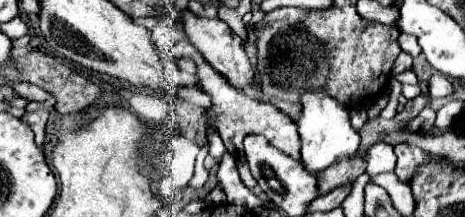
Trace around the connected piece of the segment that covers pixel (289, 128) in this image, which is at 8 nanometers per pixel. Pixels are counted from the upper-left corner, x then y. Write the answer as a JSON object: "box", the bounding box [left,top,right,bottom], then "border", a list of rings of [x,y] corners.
{"box":[185,39,299,189],"border":[[[185,39],[185,57],[191,57],[197,61],[197,75],[199,75],[199,89],[205,91],[211,101],[213,101],[213,109],[211,109],[211,115],[209,119],[215,123],[227,151],[235,157],[237,161],[237,169],[239,169],[239,177],[243,179],[245,187],[253,189],[257,183],[255,183],[255,177],[251,175],[249,167],[247,167],[247,159],[245,159],[245,153],[243,153],[243,139],[247,135],[263,135],[273,147],[277,147],[279,151],[287,153],[289,157],[293,157],[295,161],[299,161],[299,135],[297,135],[297,127],[293,123],[293,119],[285,113],[281,113],[279,109],[275,109],[271,103],[263,103],[263,101],[257,101],[257,99],[251,99],[247,97],[243,91],[231,87],[227,83],[225,77],[221,77],[217,71],[213,71],[213,67],[199,55],[199,51],[195,47],[191,47]]]}

